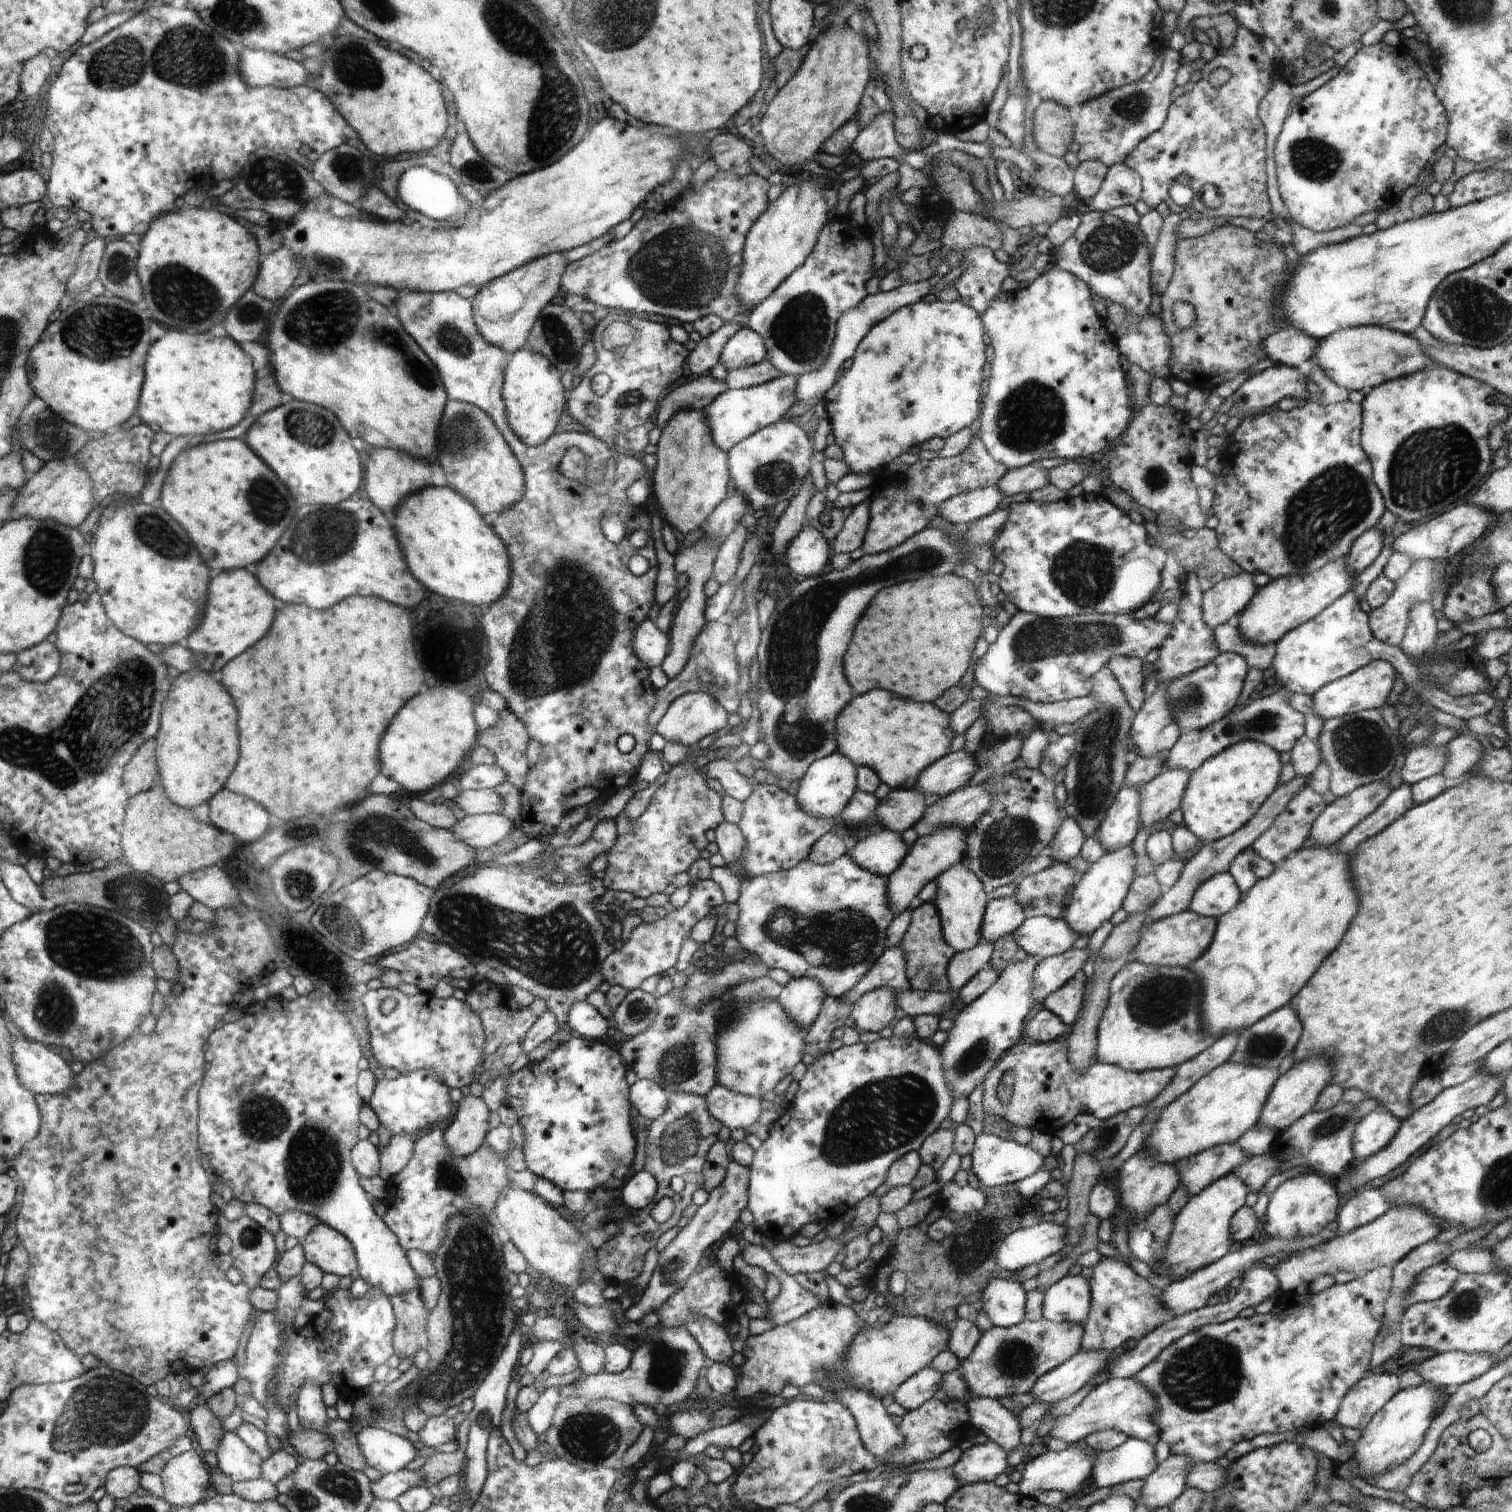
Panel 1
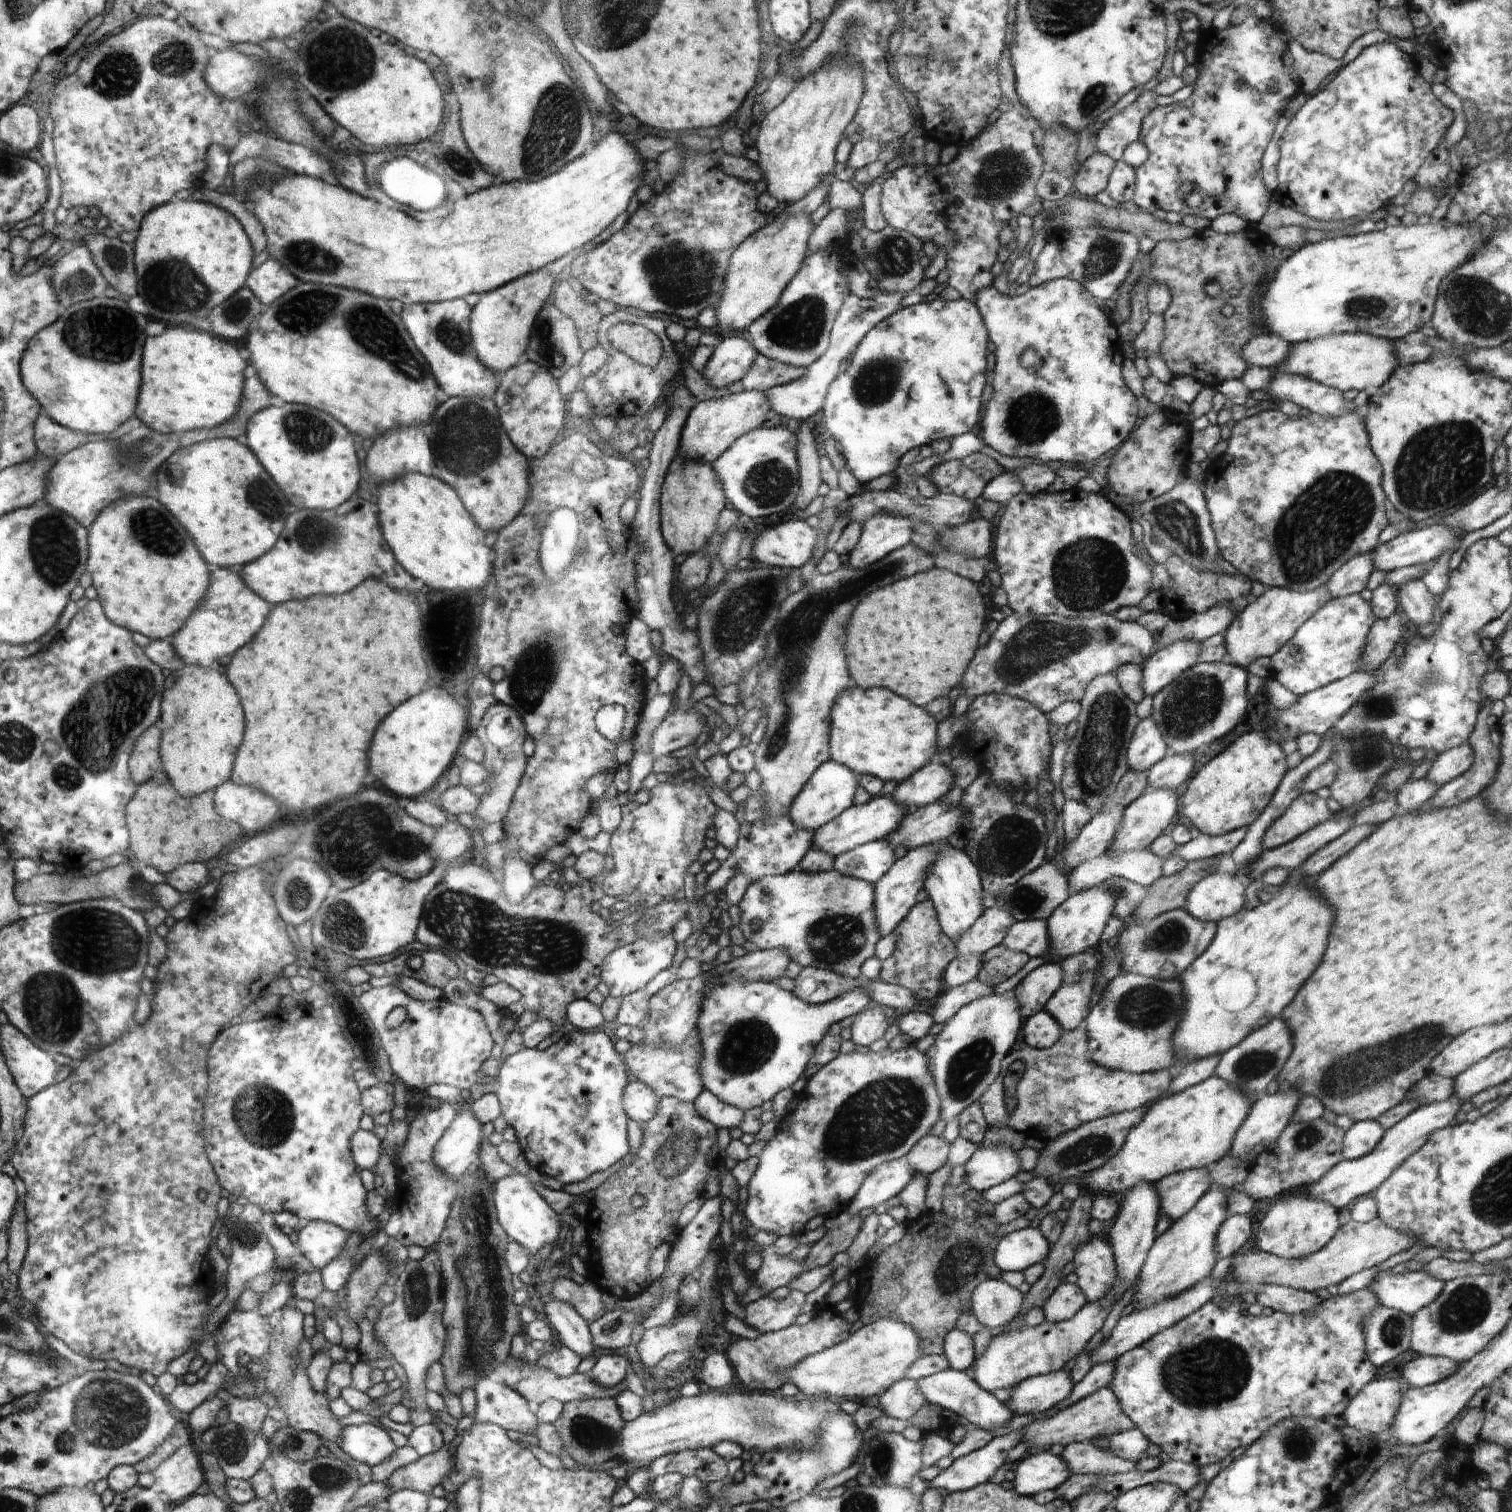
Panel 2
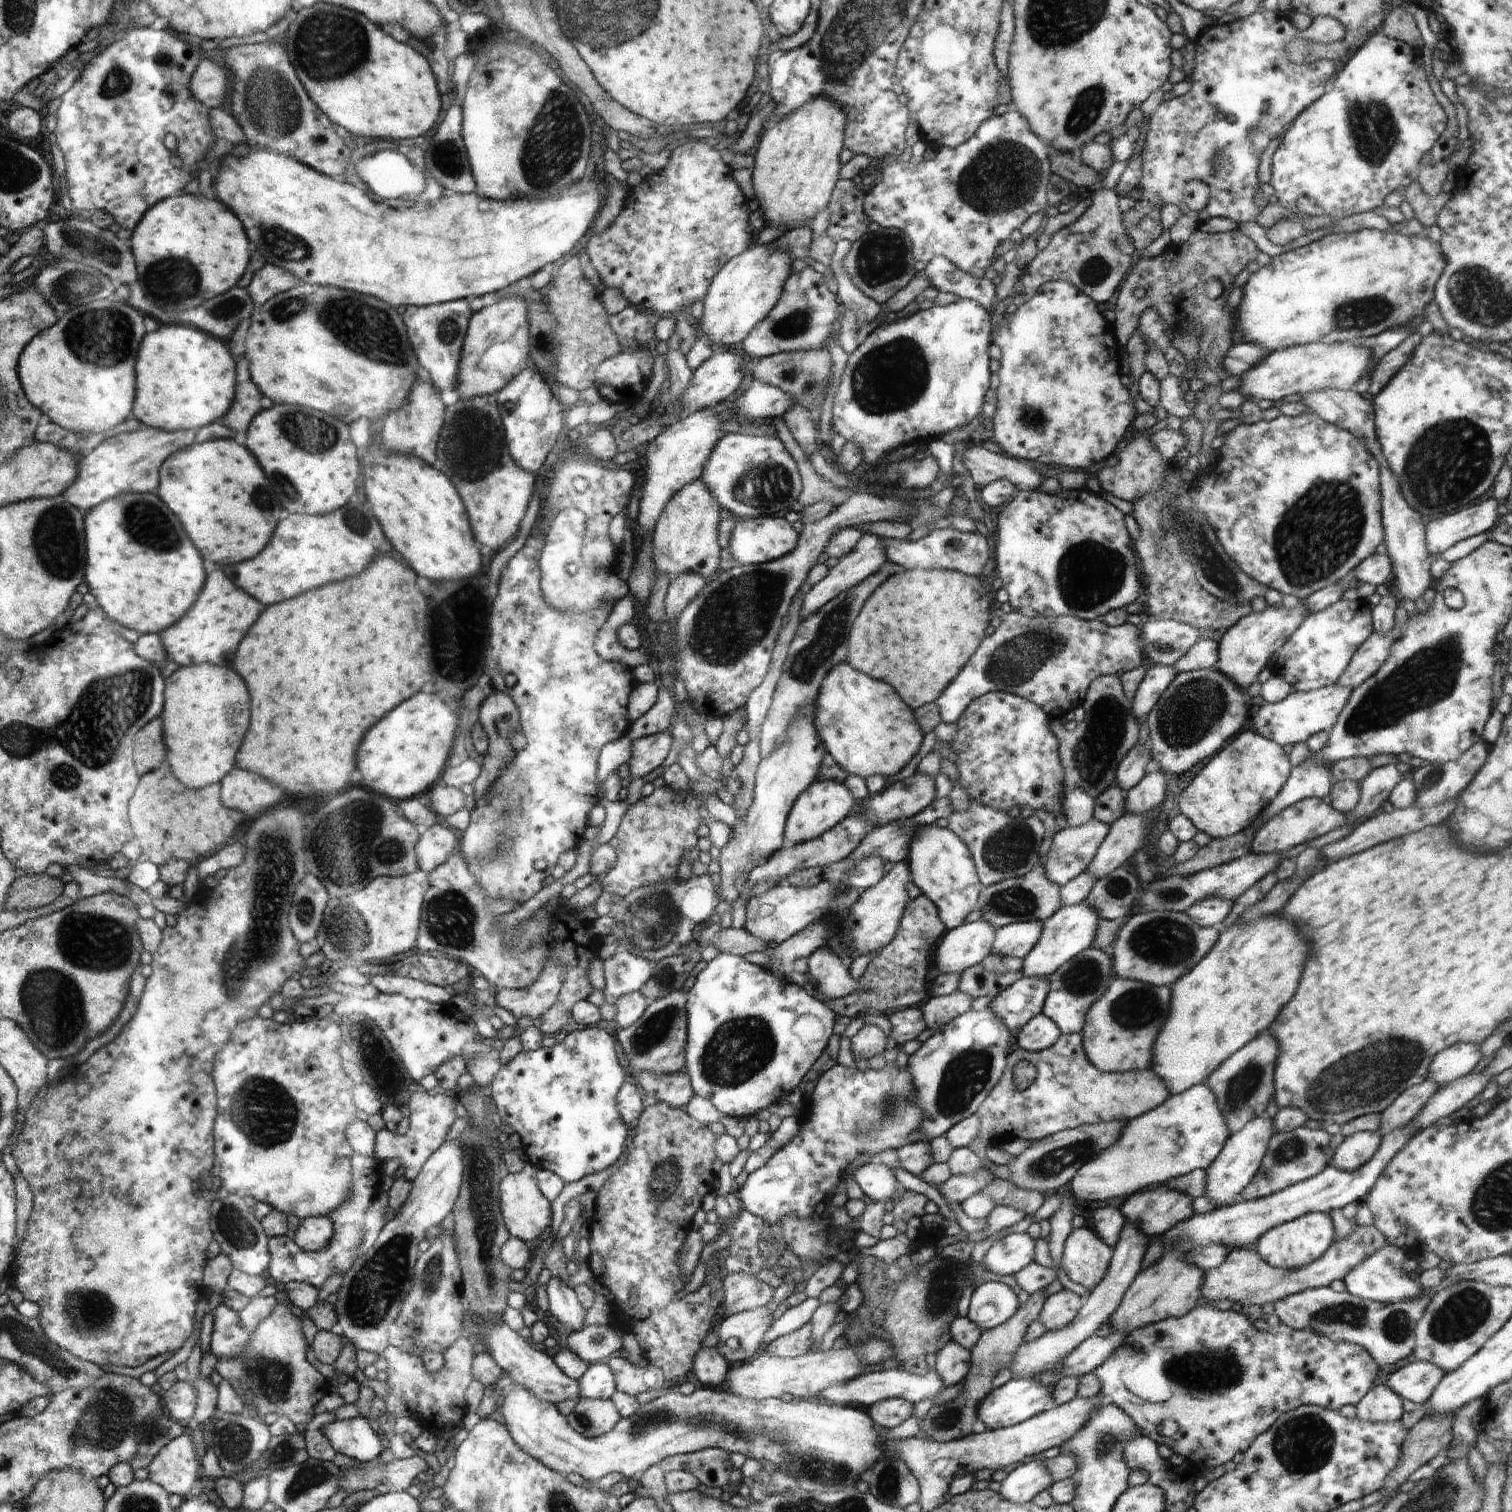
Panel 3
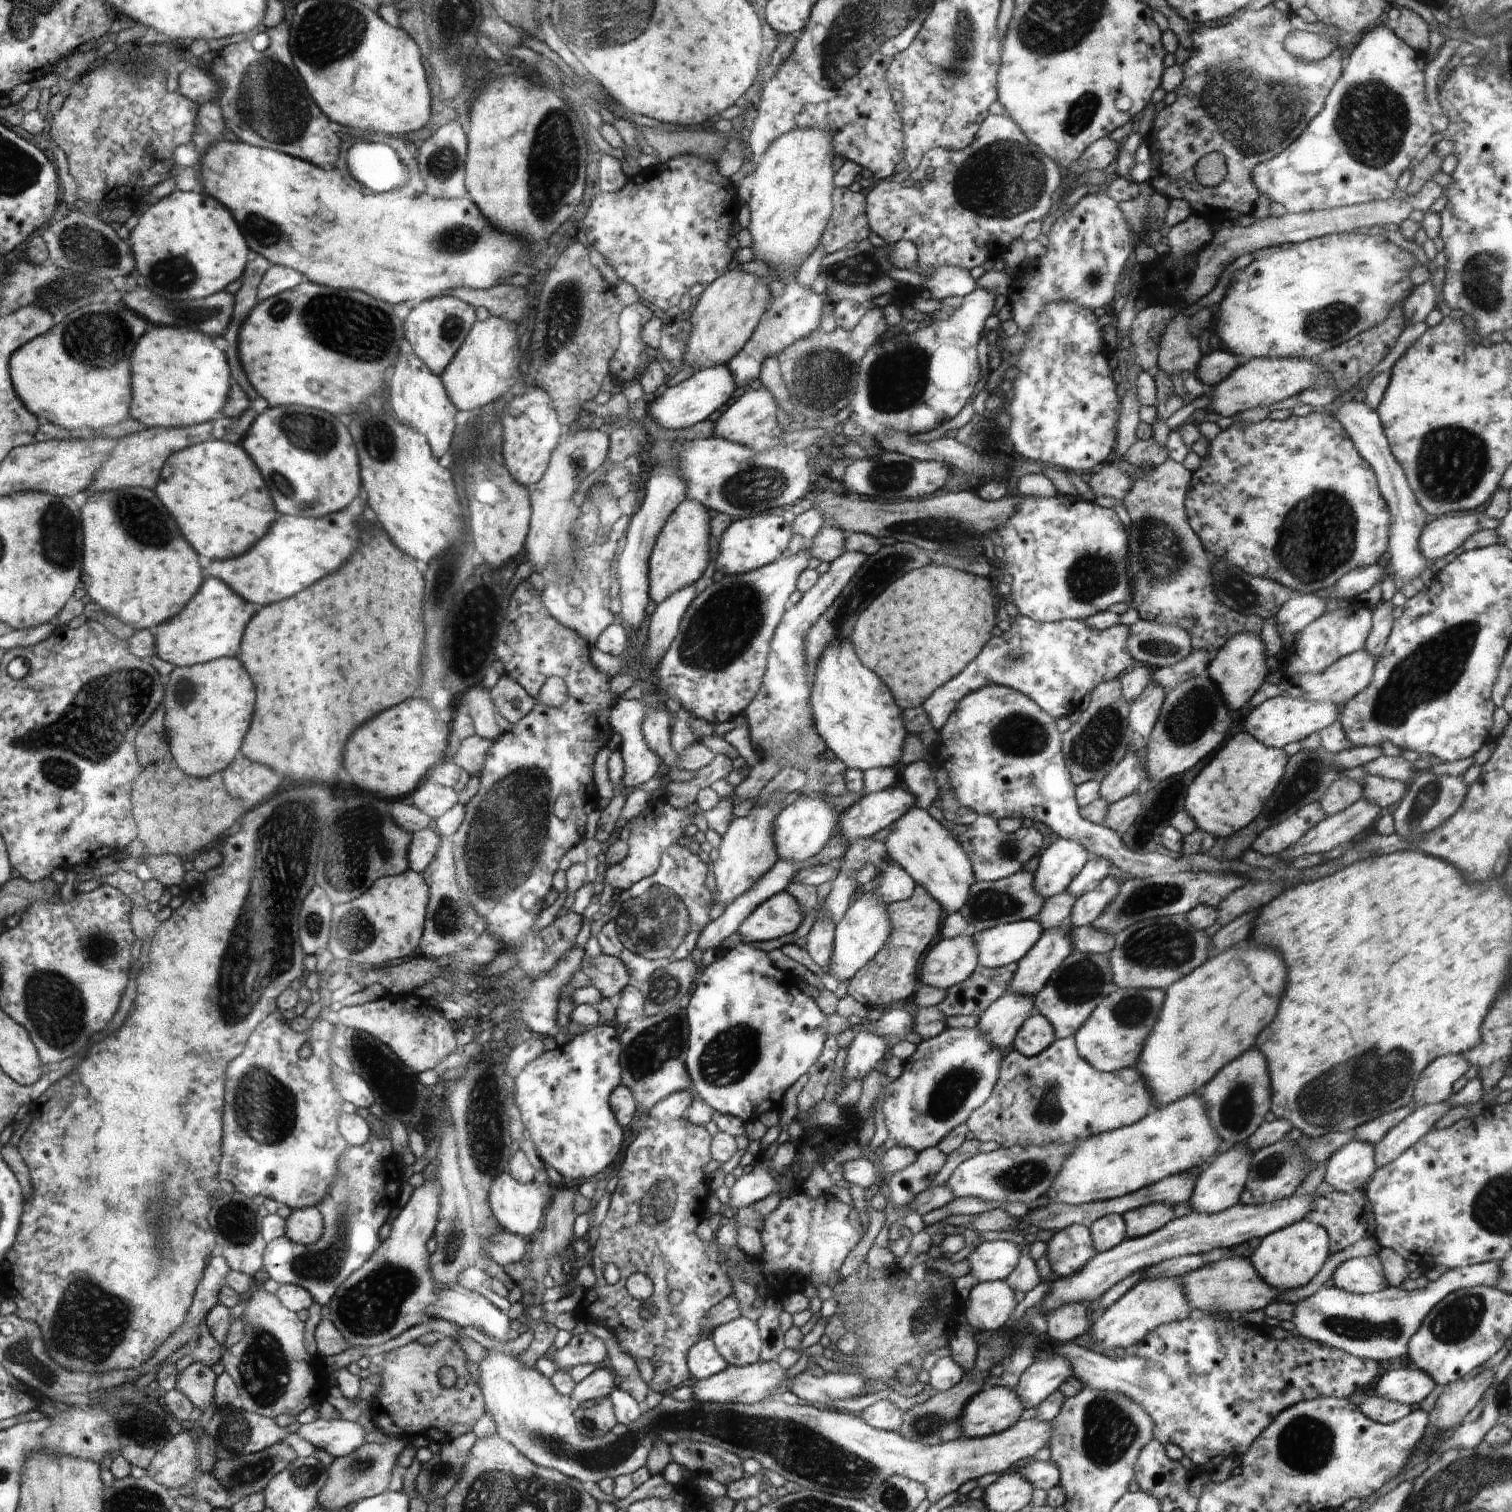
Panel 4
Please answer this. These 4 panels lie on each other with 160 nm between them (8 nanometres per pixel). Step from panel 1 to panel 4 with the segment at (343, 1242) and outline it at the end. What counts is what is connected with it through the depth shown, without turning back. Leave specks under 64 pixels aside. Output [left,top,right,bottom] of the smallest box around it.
[285,1207,324,1246]

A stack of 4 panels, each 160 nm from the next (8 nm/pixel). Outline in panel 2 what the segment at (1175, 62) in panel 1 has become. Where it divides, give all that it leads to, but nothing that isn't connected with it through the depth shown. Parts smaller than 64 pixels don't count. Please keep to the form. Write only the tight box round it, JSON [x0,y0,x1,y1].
[1094,90,1156,162]

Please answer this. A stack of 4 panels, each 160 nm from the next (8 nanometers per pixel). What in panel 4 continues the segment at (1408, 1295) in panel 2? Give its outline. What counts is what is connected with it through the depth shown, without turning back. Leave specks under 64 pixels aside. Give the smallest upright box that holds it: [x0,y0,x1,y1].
[1331,1254,1388,1295]

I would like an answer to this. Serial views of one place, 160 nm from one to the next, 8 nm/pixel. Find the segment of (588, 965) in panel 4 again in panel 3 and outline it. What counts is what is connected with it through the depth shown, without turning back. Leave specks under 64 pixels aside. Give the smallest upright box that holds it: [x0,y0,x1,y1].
[603,949,654,1004]

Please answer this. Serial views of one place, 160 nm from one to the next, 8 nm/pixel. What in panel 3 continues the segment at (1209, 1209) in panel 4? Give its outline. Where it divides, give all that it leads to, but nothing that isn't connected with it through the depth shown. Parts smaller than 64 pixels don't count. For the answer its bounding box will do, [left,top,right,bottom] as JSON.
[1206,1114,1273,1207]

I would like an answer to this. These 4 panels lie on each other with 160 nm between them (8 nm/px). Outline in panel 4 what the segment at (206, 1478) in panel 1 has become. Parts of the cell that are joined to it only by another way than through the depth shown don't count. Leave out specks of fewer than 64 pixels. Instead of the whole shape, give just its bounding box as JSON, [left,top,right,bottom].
[147,1431,198,1492]

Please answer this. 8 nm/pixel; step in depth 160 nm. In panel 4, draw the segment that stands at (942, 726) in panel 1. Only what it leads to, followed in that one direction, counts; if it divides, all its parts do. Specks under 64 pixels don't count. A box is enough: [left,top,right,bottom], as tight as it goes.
[811,640,908,773]

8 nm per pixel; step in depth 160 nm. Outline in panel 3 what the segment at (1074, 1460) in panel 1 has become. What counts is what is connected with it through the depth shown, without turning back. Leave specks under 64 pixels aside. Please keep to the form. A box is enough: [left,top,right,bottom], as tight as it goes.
[999,1460,1054,1504]

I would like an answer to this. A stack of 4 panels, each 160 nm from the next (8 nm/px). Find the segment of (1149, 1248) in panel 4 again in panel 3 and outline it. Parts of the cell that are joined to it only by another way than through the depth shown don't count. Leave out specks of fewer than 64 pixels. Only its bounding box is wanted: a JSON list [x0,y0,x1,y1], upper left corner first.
[1161,1122,1417,1252]

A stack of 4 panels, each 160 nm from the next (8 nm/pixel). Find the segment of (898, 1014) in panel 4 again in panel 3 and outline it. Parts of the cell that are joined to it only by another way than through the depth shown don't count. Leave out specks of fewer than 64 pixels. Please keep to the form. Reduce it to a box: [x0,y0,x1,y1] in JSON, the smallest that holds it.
[889,1006,927,1047]

